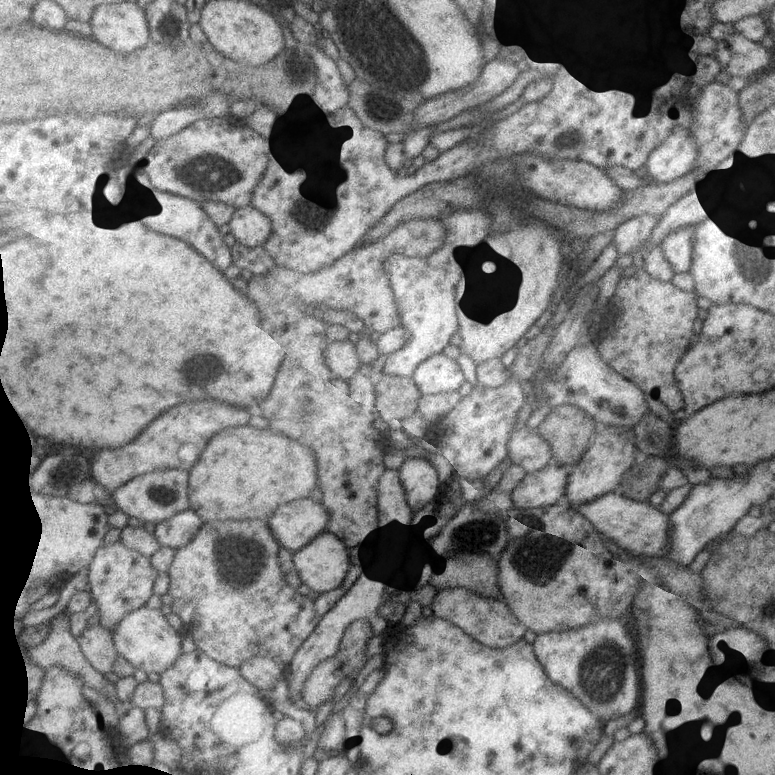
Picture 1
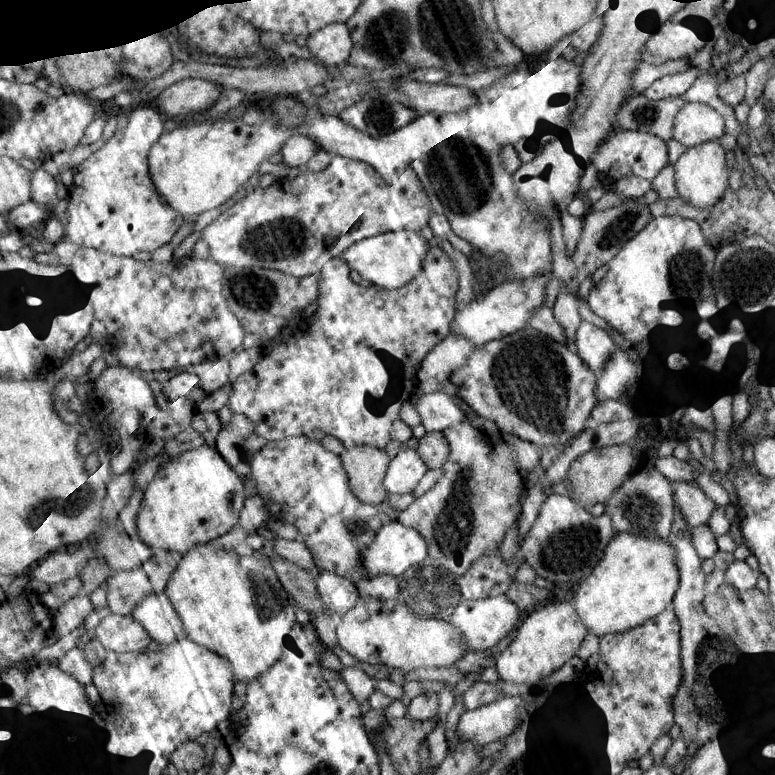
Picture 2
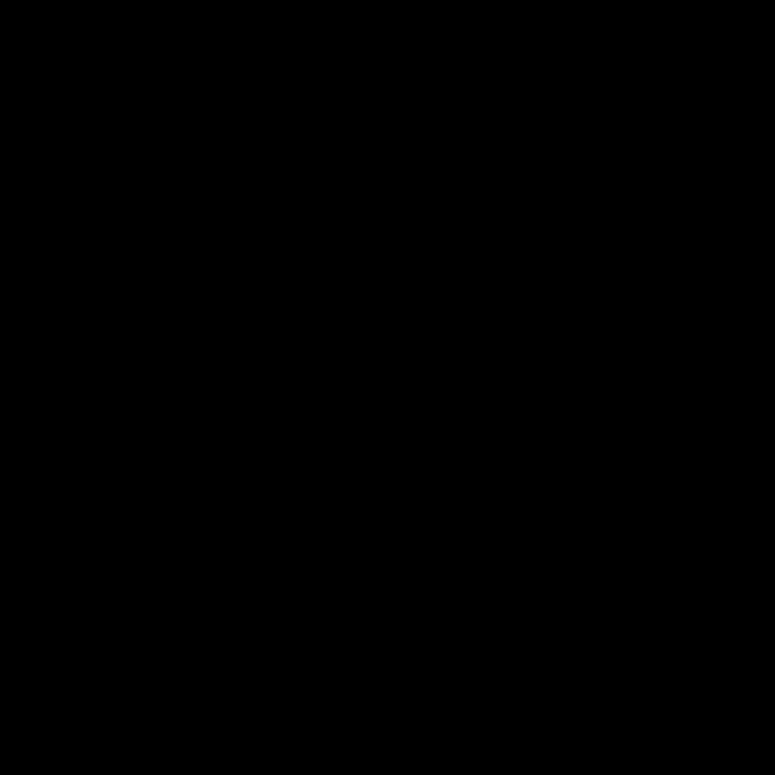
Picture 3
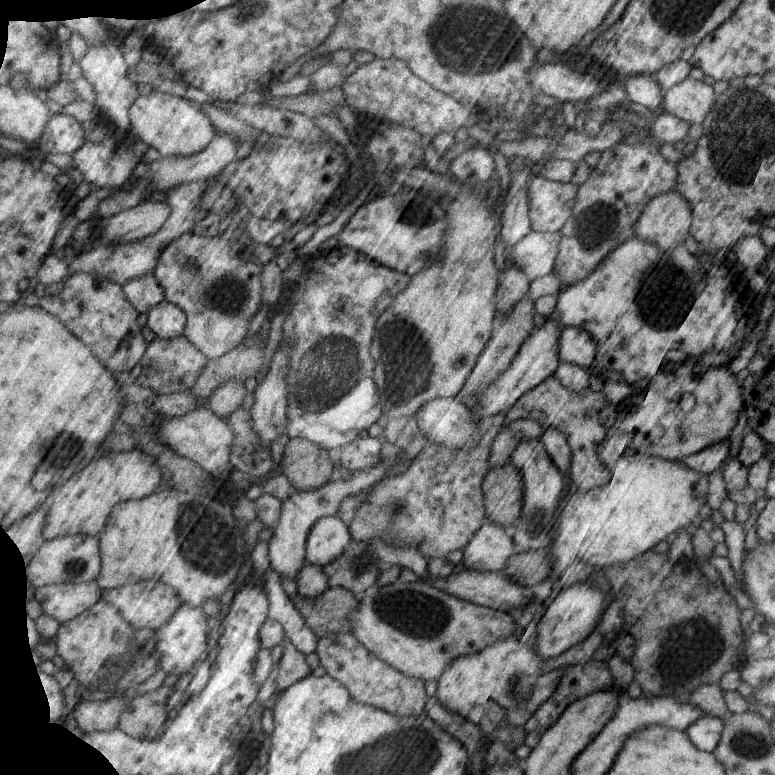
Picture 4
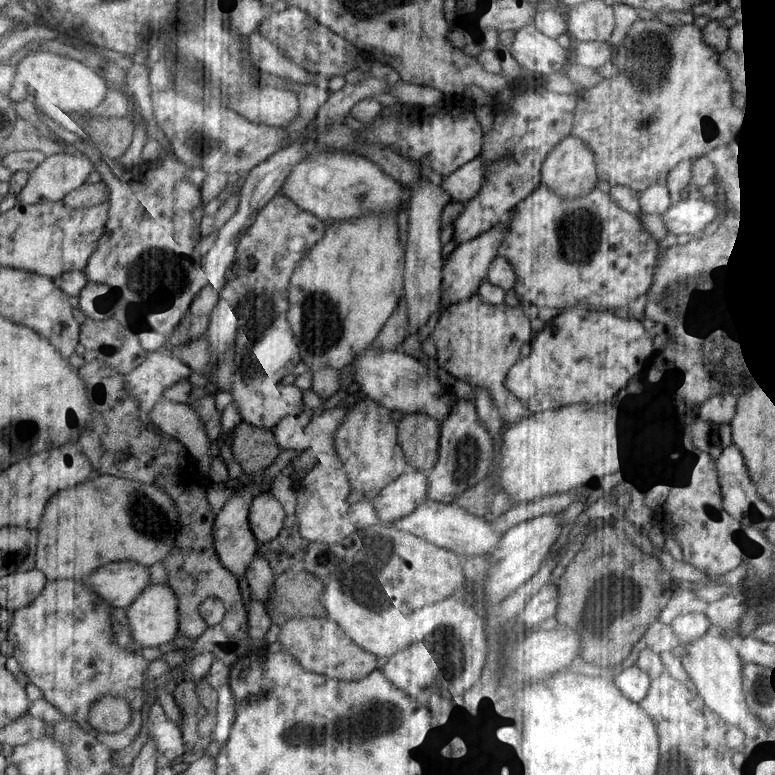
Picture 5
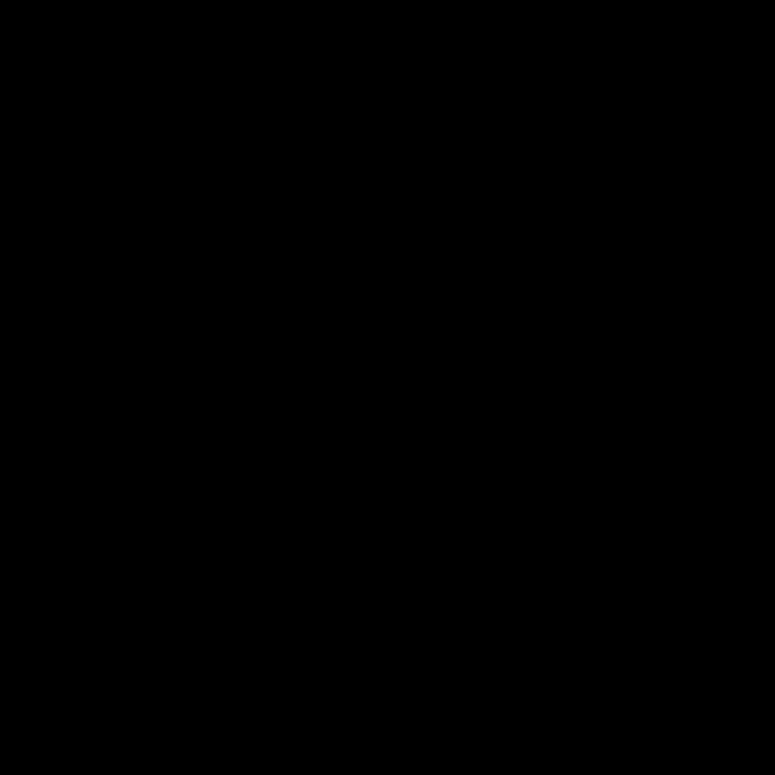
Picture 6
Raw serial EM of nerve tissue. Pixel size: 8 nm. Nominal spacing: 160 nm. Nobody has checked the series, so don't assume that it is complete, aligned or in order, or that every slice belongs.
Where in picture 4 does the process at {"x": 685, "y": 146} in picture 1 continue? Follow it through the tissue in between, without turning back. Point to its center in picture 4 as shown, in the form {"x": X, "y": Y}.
{"x": 535, "y": 254}

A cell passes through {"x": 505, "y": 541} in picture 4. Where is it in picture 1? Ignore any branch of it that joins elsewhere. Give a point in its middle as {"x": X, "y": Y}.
{"x": 546, "y": 487}

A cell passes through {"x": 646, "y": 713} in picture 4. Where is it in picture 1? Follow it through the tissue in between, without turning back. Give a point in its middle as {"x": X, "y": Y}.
{"x": 630, "y": 764}

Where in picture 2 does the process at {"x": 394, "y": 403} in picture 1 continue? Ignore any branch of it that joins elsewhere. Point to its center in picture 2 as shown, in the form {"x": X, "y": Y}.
{"x": 367, "y": 466}

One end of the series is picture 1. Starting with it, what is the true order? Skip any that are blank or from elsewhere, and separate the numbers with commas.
1, 5, 4, 2

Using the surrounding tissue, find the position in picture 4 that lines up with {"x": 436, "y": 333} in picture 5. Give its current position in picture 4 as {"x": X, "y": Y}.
{"x": 520, "y": 396}

